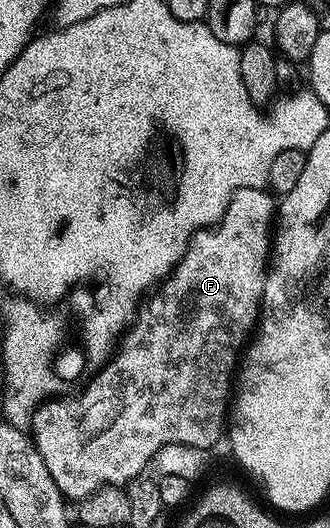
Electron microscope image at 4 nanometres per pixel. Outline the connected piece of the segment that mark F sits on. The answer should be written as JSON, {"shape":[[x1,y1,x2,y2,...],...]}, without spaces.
{"shape":[[244,187,236,191,218,223,194,235,193,242,178,261,177,268,144,300,143,306,138,310,137,318,125,331,119,346,112,352,108,362,98,370,102,371,82,389,81,396,67,401,63,400,63,397,53,397,36,410,31,424,32,440,66,500,82,501,104,484,125,485,130,480,138,478,146,470,156,451,167,443,183,443,198,449,208,449,207,447,216,445,220,435,222,438,227,427,227,412,231,407,231,388,235,383,235,372,238,370,243,348,251,332,256,328,261,314,267,264,271,258,271,228,275,223,275,199,273,203,272,198,274,199,274,196,268,190,260,187]]}

